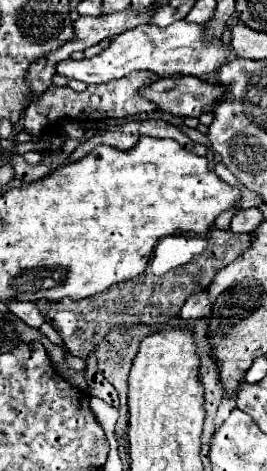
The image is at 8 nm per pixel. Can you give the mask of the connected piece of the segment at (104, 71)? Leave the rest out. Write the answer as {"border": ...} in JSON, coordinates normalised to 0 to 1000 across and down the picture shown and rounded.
{"border":[[[667,42],[622,59],[599,59],[584,51],[509,55],[434,81],[419,81],[419,93],[352,123],[307,123],[307,127],[240,127],[210,140],[210,153],[240,157],[247,166],[307,170],[322,178],[375,178],[442,170],[502,149],[562,149],[584,161],[652,161],[652,157],[719,157],[719,161],[772,161],[809,153],[831,136],[854,132],[854,119],[869,110],[869,98],[839,89],[831,81],[787,81],[779,59],[764,51]]]}

